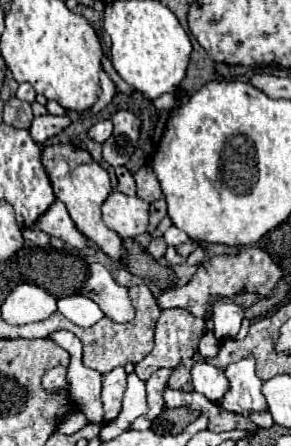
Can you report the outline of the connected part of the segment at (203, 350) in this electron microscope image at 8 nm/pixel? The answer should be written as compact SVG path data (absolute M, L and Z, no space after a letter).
M205 333L202 341L199 342L198 353L200 357L214 357L219 351L219 341L215 338L214 333Z

